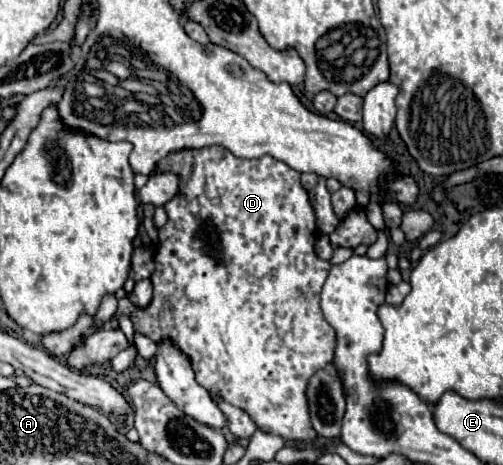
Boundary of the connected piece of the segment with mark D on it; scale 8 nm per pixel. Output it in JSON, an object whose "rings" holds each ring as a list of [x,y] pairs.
{"rings":[[[222,147],[186,149],[186,151],[170,153],[168,157],[164,157],[158,163],[156,171],[162,171],[162,165],[180,165],[180,171],[178,171],[180,173],[180,189],[178,189],[178,195],[164,205],[164,209],[168,213],[168,221],[162,229],[158,229],[160,243],[158,243],[158,251],[154,257],[156,271],[152,275],[154,299],[152,299],[150,307],[146,307],[146,309],[136,309],[130,303],[130,299],[126,299],[126,297],[120,299],[116,317],[110,323],[106,323],[104,329],[118,327],[116,319],[120,313],[130,315],[136,331],[148,335],[156,343],[160,343],[162,339],[170,339],[172,343],[176,343],[190,357],[194,373],[196,373],[196,381],[202,387],[206,387],[210,393],[220,391],[224,401],[244,409],[254,419],[254,423],[258,425],[260,431],[278,435],[284,441],[310,443],[310,441],[320,439],[316,429],[312,429],[312,421],[310,421],[310,413],[308,413],[308,399],[304,397],[304,389],[308,387],[308,377],[312,377],[312,373],[324,369],[332,361],[332,353],[336,349],[336,333],[332,333],[332,325],[328,325],[328,321],[324,321],[324,313],[320,313],[320,293],[322,293],[324,281],[328,277],[328,269],[332,265],[314,253],[314,241],[318,237],[316,217],[314,217],[314,209],[310,205],[308,193],[300,185],[300,173],[294,171],[292,167],[288,167],[286,163],[270,157],[270,155],[264,155],[260,159],[238,159]]]}

